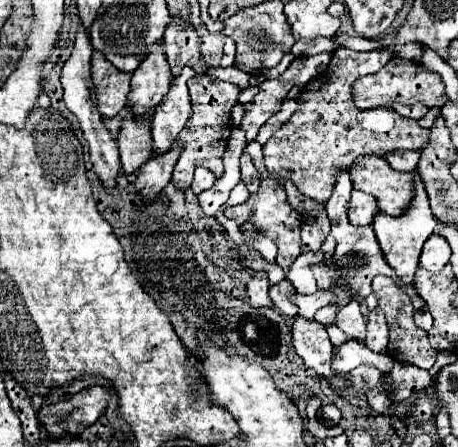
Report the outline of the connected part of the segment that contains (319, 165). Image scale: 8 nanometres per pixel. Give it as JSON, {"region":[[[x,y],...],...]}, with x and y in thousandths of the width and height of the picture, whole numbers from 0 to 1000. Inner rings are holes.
{"region":[[[753,105],[736,110],[718,150],[657,199],[648,248],[574,324],[583,383],[640,405],[662,436],[714,454],[731,409],[731,374],[758,374],[775,347],[841,347],[858,333],[928,333],[937,320],[937,289],[924,289],[910,271],[880,266],[849,239],[793,248],[771,230],[771,186],[828,159],[854,128],[858,119],[845,110],[801,119]]]}

